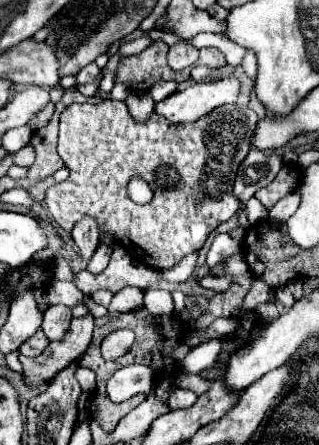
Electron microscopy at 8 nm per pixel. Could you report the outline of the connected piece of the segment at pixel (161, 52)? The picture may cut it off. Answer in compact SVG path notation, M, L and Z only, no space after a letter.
M157 40L145 51L131 57L123 57L115 73L115 83L125 83L133 91L147 91L153 83L159 83L159 81L181 83L189 79L189 73L193 67L185 71L169 69L166 59L168 50L169 46L166 43Z

